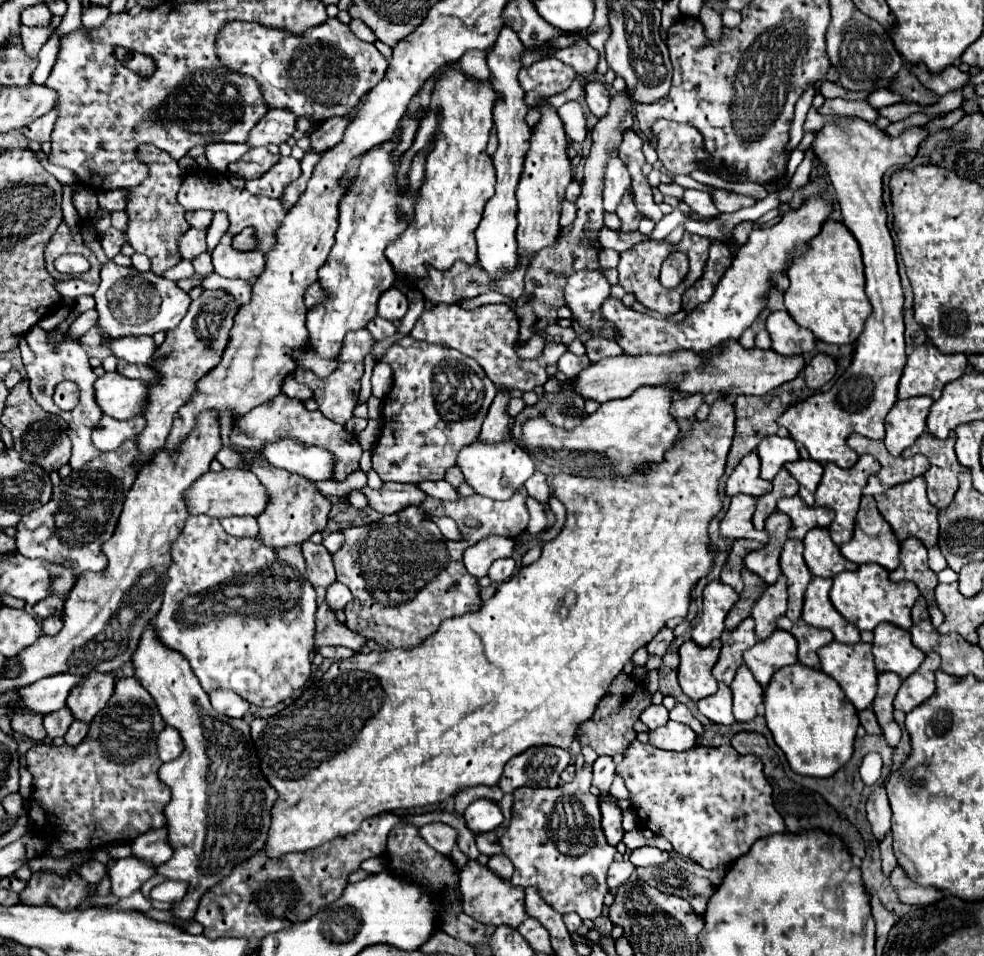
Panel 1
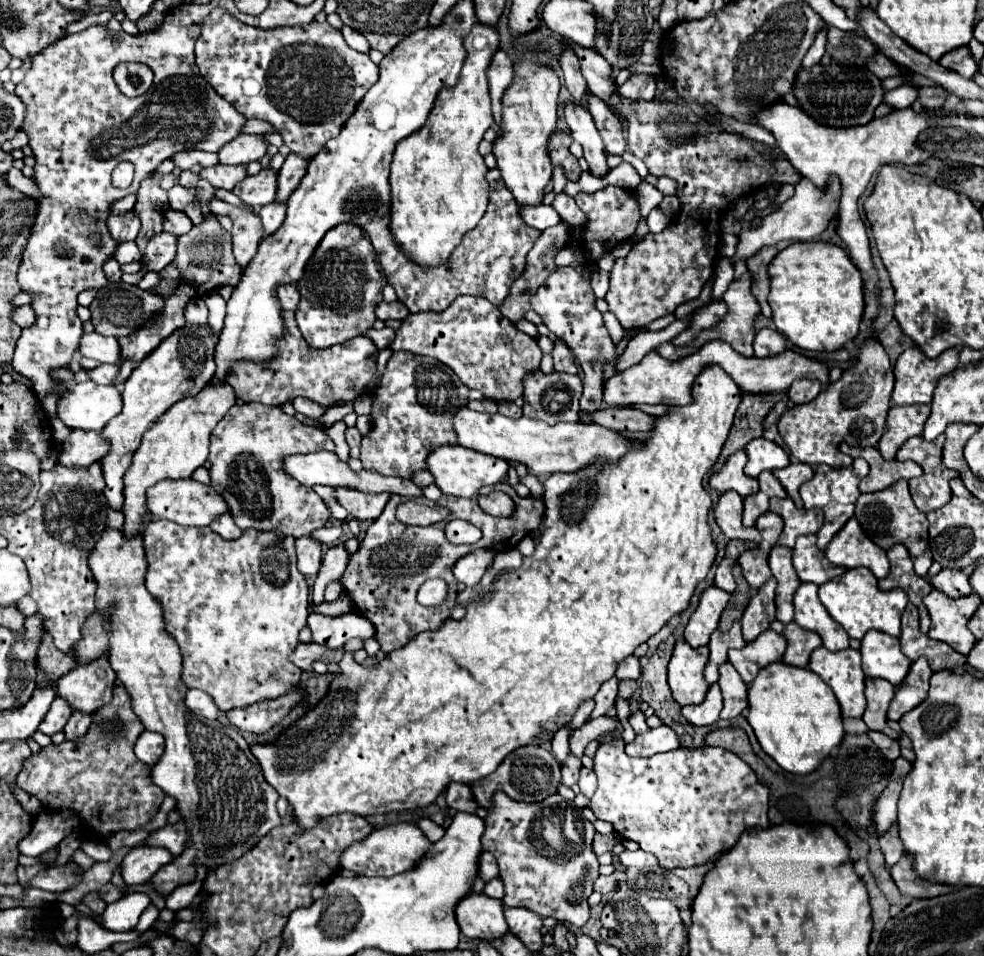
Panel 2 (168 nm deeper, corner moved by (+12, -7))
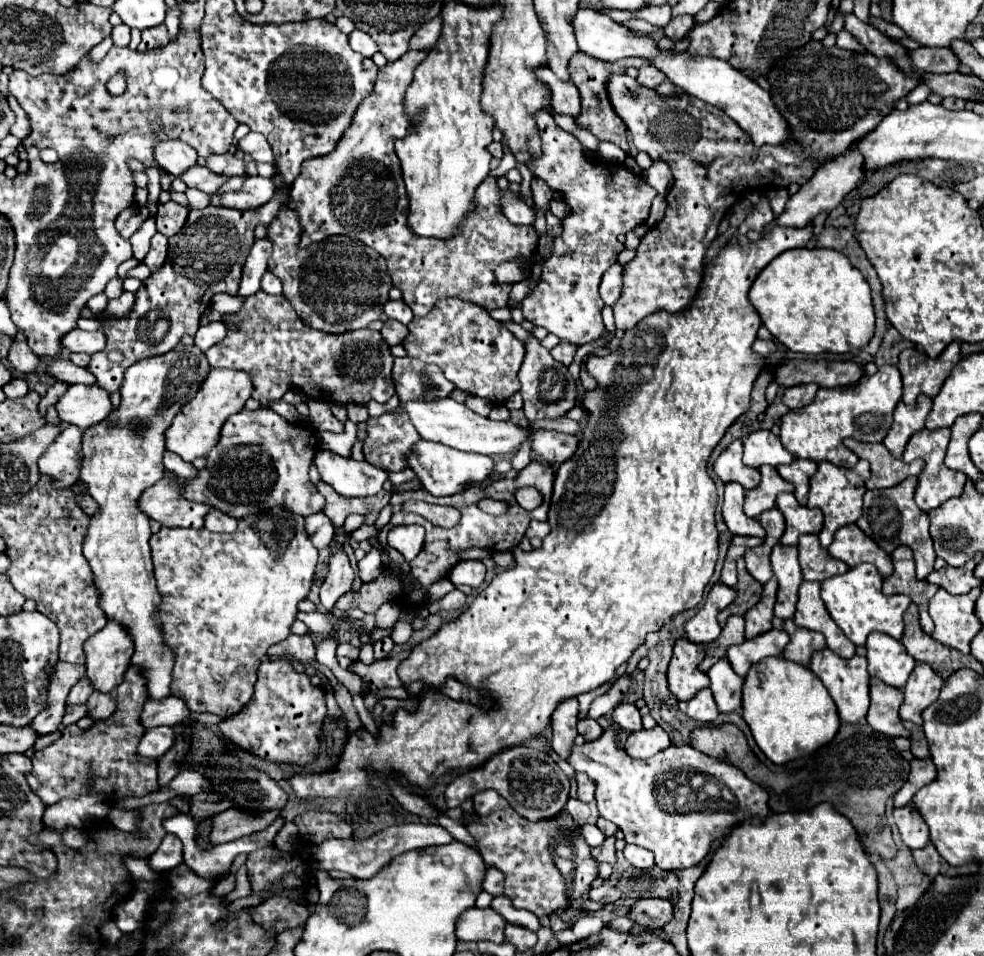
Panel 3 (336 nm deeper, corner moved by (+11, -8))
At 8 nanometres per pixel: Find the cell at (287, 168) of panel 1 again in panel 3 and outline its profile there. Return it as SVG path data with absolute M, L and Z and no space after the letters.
M250 176L250 178L246 178L246 182L240 190L222 194L220 204L226 208L236 208L236 210L252 210L252 208L258 208L258 206L266 204L268 200L272 200L274 192L276 192L276 186L270 178Z

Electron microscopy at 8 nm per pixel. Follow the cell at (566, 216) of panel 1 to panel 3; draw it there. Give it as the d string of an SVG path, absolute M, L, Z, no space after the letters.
M502 192L502 212L512 224L520 226L532 226L538 218L536 212L524 200L512 198L508 192Z

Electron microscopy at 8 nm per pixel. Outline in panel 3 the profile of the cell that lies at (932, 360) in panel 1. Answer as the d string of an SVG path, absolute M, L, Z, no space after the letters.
M952 342L938 358L930 358L926 352L918 348L908 348L900 354L900 374L902 374L902 402L912 406L916 404L916 398L920 394L926 394L930 398L936 396L940 386L950 374L950 368L956 366L956 362L962 358L960 344Z

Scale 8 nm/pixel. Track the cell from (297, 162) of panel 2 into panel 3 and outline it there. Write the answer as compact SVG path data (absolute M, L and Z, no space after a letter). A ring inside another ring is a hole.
M282 184L272 198L272 206L240 212L210 204L202 210L190 210L182 230L170 238L164 268L148 276L136 292L136 312L132 312L128 320L120 320L120 324L108 324L108 328L102 324L106 348L104 352L92 356L88 366L88 370L96 376L96 384L106 392L116 392L124 380L126 368L144 358L166 354L182 340L182 336L194 336L200 316L210 308L212 296L218 292L236 294L242 278L242 266L254 244L254 226L268 226L288 202L288 196L290 186ZM154 308L166 318L154 318Z

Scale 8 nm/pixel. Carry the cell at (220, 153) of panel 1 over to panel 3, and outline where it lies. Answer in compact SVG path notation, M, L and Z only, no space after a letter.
M164 140L156 144L156 162L172 176L180 176L188 168L192 168L198 160L194 148L184 144L182 140Z

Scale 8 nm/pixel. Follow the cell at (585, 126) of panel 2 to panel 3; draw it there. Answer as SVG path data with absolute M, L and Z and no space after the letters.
M544 68L544 72L540 72L540 78L544 80L544 84L548 84L552 88L554 112L578 118L582 112L582 106L580 106L580 94L578 94L576 86L564 84L564 80L558 80L558 76L550 68Z

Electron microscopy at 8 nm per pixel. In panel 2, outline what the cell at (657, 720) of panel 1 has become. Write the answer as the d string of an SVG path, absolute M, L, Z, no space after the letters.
M635 711L631 717L629 717L629 723L631 723L631 727L635 729L635 733L639 735L639 733L645 733L649 727L647 727L647 723L645 723L645 715L641 713L641 711Z

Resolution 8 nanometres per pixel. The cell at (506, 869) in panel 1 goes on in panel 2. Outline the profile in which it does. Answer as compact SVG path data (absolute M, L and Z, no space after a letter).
M493 879L493 881L489 881L489 883L485 885L485 895L495 897L495 899L503 899L505 891L503 891L503 883L501 883L501 879Z

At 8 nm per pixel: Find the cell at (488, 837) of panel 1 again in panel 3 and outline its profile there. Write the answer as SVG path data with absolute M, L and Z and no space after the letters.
M488 868L488 872L486 872L486 878L484 878L484 890L488 892L488 894L492 894L492 896L496 896L496 894L502 894L502 888L504 888L504 874L500 872L500 870L496 870L496 868Z

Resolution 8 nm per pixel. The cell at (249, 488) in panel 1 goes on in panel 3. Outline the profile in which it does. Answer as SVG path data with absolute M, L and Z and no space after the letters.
M168 476L160 478L154 486L144 490L140 508L148 518L168 528L202 528L206 514L212 510L208 504L186 500L182 486Z

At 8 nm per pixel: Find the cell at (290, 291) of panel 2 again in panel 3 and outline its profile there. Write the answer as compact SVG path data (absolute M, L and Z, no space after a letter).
M266 272L266 274L262 276L262 290L264 290L266 294L280 296L280 294L282 294L282 282L280 282L280 280L278 280L274 274Z

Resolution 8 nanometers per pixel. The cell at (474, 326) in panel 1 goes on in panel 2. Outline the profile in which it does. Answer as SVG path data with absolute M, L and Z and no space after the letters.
M459 295L459 299L455 299L445 311L419 313L417 321L415 315L407 315L407 319L403 319L401 327L397 329L397 337L391 343L391 349L411 351L415 355L427 355L439 359L443 365L451 367L455 375L459 375L459 379L463 379L463 383L469 389L481 391L491 401L515 401L517 397L521 397L524 391L523 377L539 367L543 355L533 337L519 331L509 319L503 319L499 307L495 307L483 297L471 297L471 295Z

